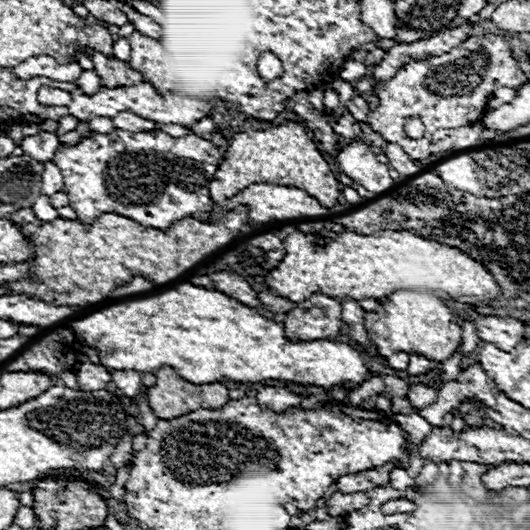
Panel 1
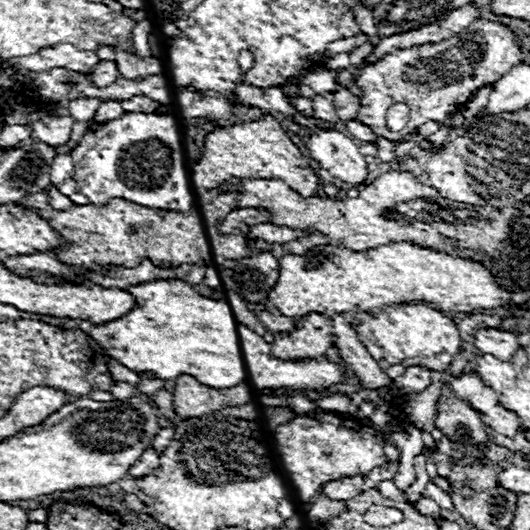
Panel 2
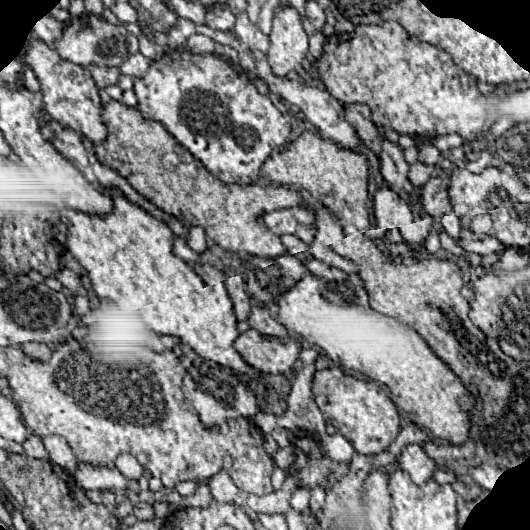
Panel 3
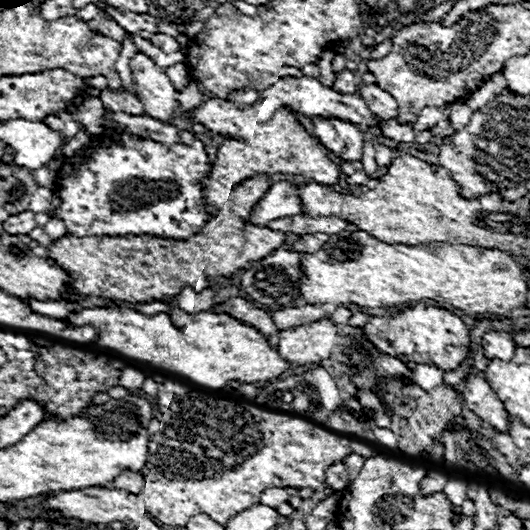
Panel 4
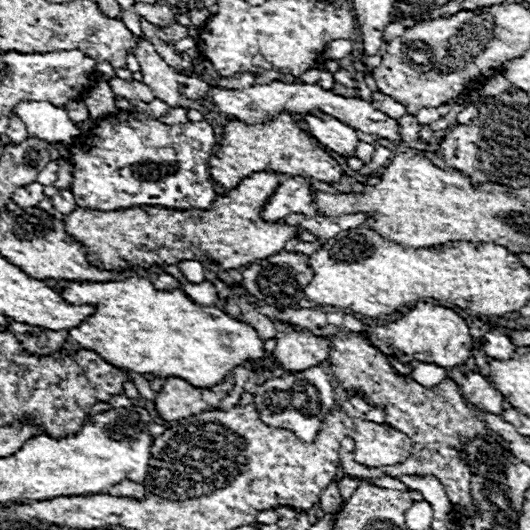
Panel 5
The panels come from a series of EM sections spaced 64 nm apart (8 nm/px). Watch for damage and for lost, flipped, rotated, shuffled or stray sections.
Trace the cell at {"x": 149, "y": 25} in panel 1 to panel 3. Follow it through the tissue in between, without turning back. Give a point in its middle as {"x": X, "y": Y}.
{"x": 314, "y": 13}

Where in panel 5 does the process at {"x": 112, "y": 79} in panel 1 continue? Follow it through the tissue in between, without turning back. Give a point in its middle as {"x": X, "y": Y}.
{"x": 133, "y": 90}

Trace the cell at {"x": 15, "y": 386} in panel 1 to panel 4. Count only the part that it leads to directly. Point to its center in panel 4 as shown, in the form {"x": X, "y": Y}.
{"x": 1, "y": 434}

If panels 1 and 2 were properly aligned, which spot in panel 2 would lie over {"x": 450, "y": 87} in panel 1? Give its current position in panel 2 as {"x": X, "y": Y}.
{"x": 439, "y": 77}

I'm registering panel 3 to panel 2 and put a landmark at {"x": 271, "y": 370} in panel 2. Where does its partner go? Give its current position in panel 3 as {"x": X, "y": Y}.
{"x": 231, "y": 355}

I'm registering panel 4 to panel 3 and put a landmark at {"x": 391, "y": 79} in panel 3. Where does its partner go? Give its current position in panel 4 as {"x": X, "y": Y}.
{"x": 257, "y": 48}

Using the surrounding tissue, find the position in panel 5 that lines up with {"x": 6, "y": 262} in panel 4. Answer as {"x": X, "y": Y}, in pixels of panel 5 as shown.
{"x": 14, "y": 235}

